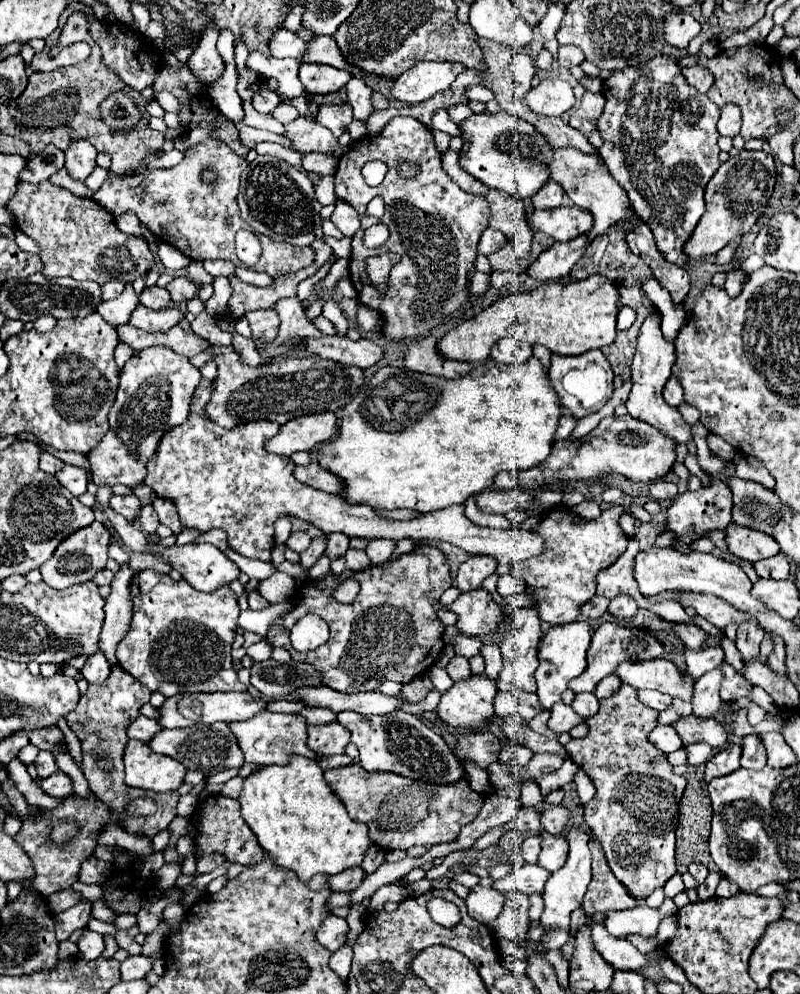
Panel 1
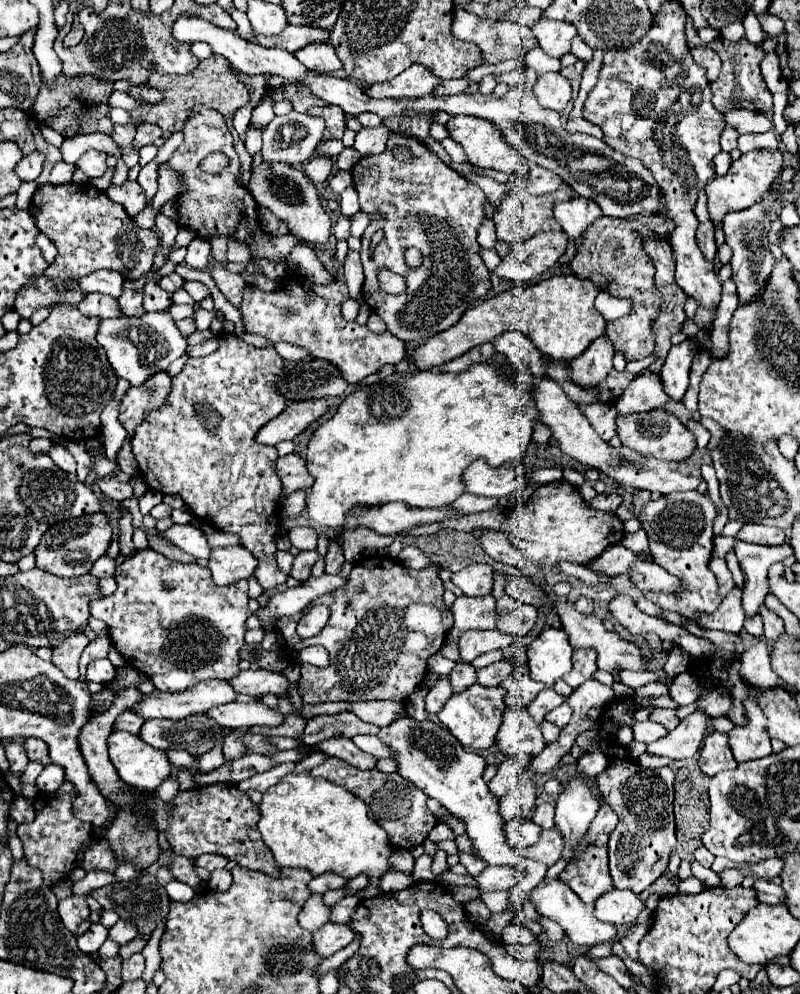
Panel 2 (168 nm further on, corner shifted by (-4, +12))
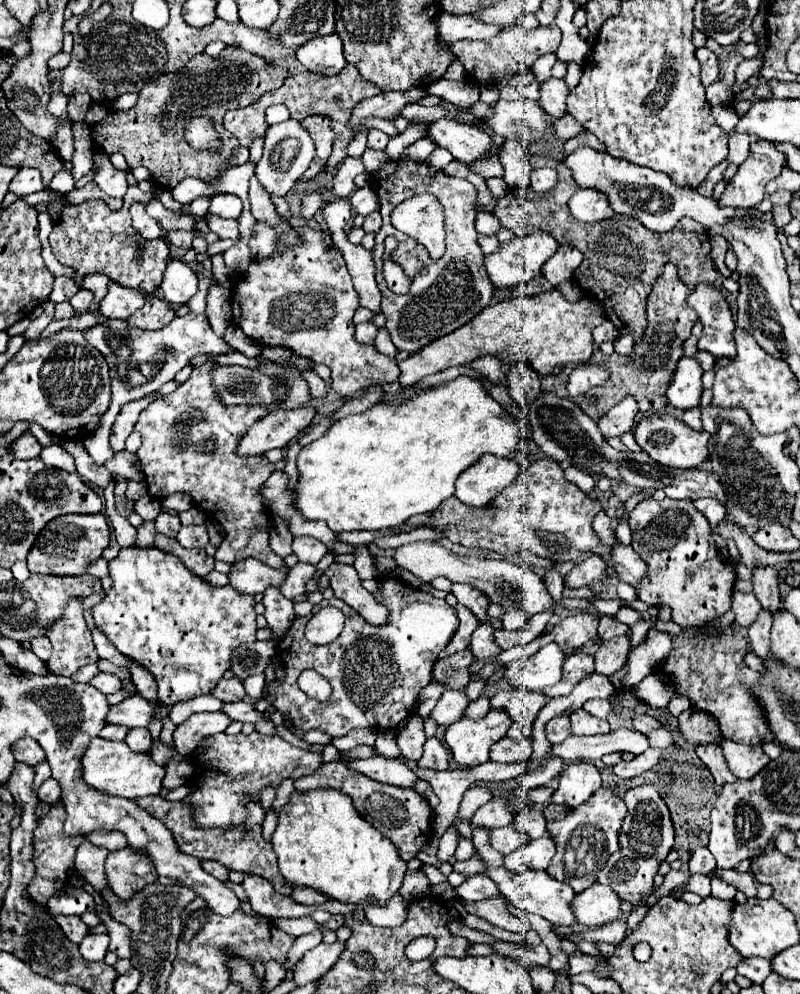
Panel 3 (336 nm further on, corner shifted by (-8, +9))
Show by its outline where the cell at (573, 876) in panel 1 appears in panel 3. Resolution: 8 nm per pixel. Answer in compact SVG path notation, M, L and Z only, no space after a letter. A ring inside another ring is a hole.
M574 762L560 772L560 784L552 794L552 802L576 808L584 804L602 786L600 772L590 762Z

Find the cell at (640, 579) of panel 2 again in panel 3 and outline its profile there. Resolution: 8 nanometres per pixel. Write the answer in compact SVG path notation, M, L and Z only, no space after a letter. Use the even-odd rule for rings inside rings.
M616 544L610 548L608 556L620 582L636 586L646 576L646 562L640 560L638 554L630 546Z

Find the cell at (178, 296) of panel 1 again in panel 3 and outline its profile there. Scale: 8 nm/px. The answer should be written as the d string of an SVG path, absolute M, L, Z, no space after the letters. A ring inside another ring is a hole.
M170 260L160 288L164 292L166 302L186 304L198 290L198 278L186 262Z

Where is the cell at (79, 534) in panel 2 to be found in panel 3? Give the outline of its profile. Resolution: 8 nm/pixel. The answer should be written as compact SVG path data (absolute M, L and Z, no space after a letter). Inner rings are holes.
M74 514L74 516L58 516L38 532L38 540L34 540L34 548L28 556L30 572L40 574L56 574L56 576L78 576L86 572L86 566L102 556L102 550L110 542L110 530L104 514Z

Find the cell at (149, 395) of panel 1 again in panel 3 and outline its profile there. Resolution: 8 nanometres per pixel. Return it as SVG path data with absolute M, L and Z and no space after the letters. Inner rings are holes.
M144 396L140 400L134 400L134 402L128 402L122 406L122 412L118 414L114 426L112 426L112 434L110 434L110 448L114 448L114 452L120 452L124 450L124 442L126 438L132 434L134 430L134 424L138 420L138 414L150 404L154 402L158 396Z

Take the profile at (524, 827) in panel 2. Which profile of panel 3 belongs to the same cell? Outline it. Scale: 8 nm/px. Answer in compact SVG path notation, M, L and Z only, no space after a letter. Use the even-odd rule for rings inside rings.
M512 824L510 826L502 826L496 830L490 830L490 846L500 852L500 854L510 854L516 848L520 848L528 838L516 830Z

